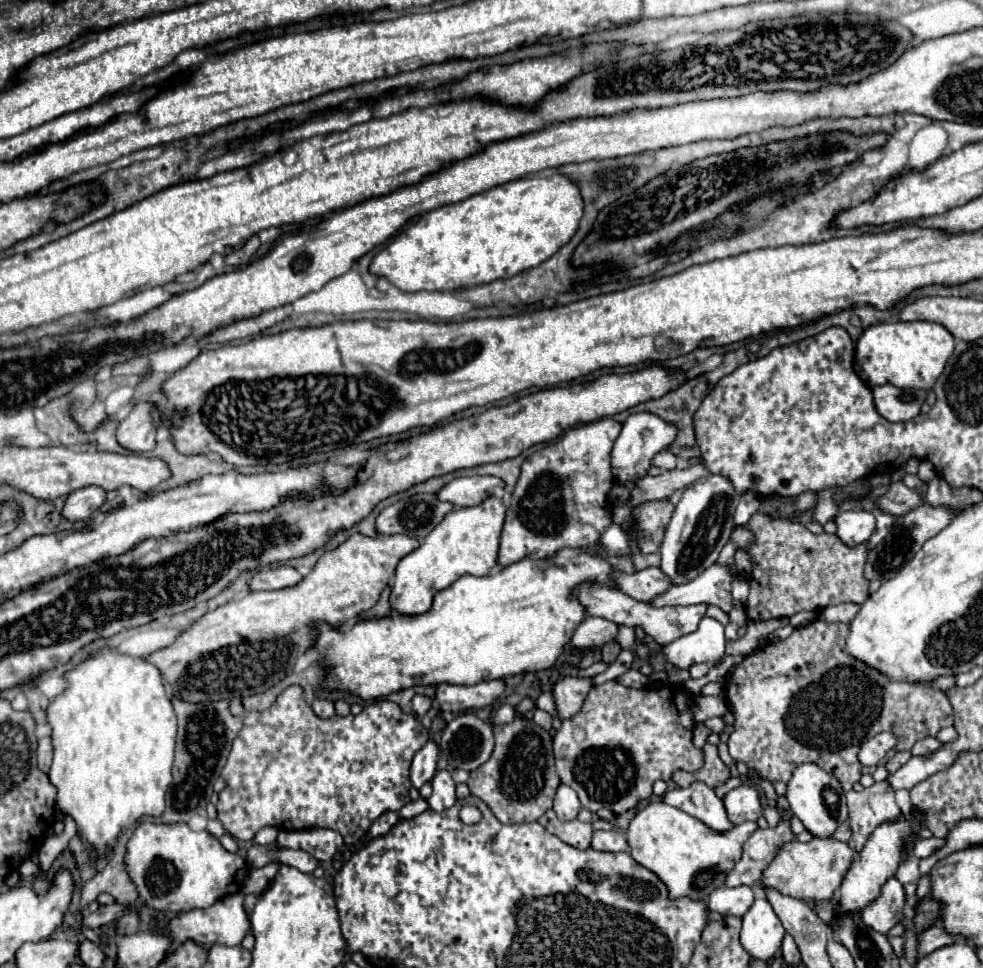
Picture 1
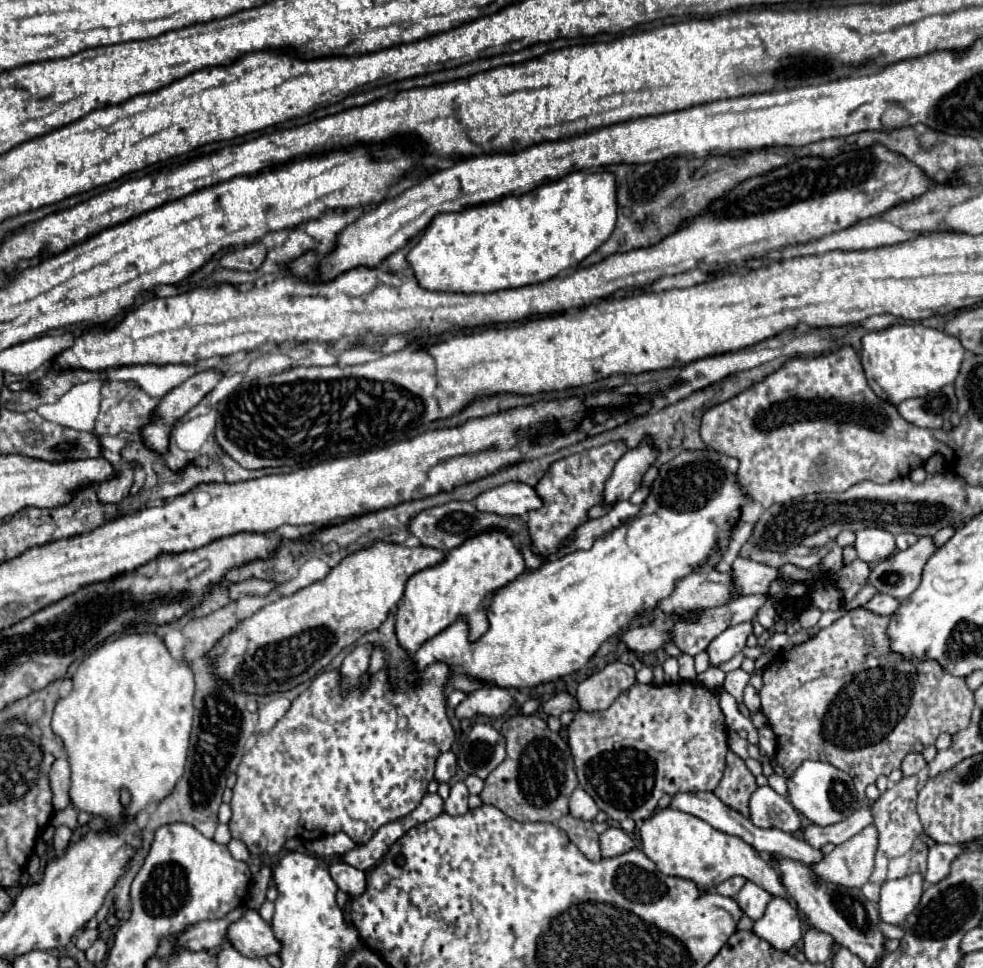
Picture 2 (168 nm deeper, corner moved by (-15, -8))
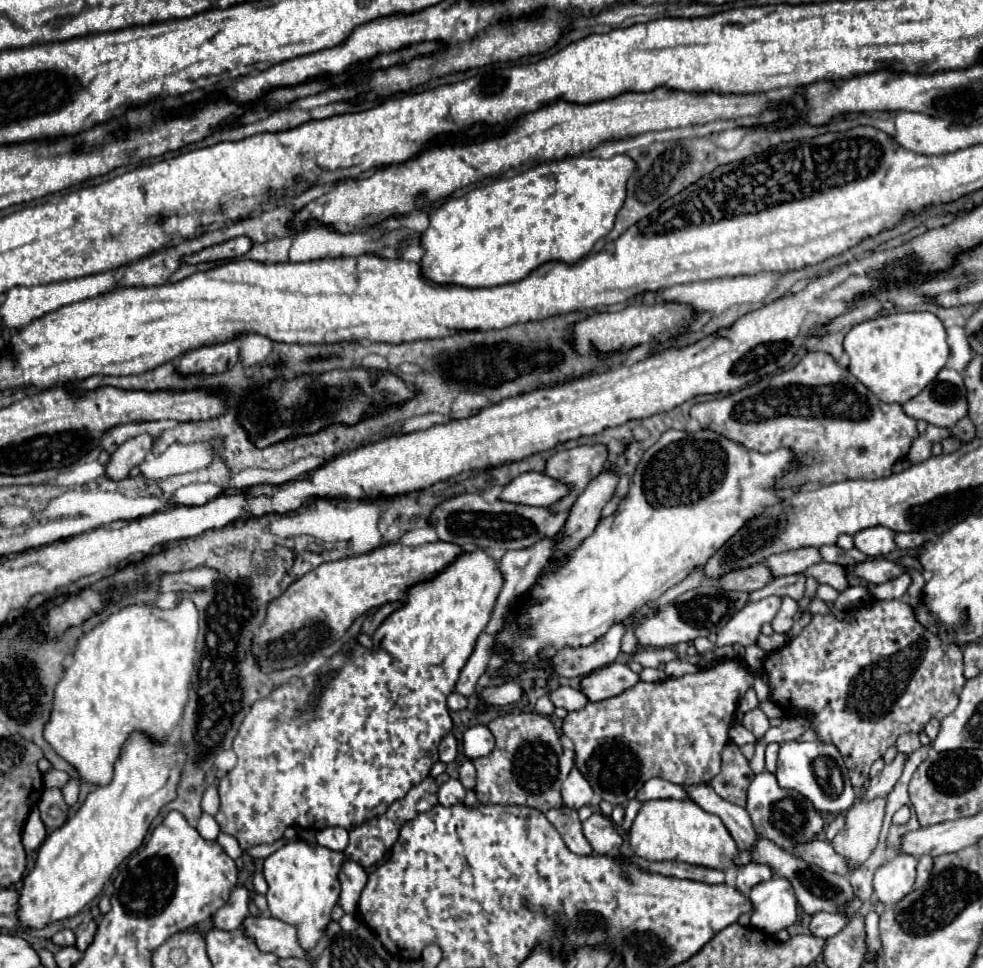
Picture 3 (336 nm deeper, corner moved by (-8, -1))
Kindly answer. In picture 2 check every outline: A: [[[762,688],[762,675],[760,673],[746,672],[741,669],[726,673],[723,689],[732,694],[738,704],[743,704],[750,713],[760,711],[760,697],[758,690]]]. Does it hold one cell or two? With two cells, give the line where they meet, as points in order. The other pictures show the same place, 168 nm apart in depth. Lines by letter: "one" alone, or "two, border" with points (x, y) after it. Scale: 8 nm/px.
A: two, border (757, 691), (750, 684), (748, 685), (743, 691), (742, 703)

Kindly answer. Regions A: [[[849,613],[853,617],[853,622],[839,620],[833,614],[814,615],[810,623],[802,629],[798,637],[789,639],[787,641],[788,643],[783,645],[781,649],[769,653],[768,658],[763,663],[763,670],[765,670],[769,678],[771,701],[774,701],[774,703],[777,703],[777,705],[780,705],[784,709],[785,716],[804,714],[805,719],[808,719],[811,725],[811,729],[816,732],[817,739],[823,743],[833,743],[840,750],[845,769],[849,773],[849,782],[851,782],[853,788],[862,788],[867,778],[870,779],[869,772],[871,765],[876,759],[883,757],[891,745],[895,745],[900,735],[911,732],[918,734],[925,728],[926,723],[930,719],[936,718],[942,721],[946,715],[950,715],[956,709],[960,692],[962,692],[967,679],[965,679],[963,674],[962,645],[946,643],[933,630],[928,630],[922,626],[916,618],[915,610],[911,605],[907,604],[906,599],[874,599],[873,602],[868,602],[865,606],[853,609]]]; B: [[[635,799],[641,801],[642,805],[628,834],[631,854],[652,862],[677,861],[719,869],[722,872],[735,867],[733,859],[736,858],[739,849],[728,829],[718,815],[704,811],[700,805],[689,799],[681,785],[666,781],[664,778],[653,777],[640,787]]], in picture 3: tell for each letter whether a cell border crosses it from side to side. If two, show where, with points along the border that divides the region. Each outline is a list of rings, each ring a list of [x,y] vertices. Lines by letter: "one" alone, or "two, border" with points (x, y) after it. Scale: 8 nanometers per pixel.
A: one
B: two, border (688, 799), (654, 798), (642, 802)

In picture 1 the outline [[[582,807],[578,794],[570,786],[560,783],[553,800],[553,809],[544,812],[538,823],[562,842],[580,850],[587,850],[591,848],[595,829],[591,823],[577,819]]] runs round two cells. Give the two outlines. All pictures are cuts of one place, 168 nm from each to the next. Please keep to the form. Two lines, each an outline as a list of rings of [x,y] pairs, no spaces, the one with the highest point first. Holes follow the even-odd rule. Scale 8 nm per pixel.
[[[560,783],[553,800],[553,810],[557,814],[558,819],[562,821],[577,819],[582,807],[578,794],[570,786]]]
[[[547,810],[540,816],[538,823],[550,834],[554,834],[570,846],[580,850],[591,848],[591,840],[595,829],[591,823],[581,822],[580,819],[562,821],[554,810]]]

